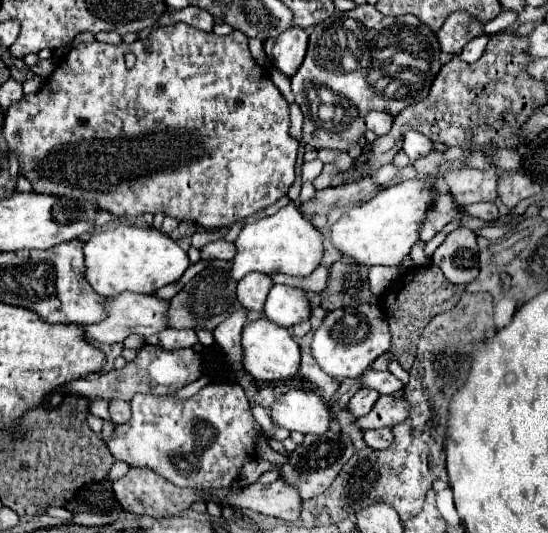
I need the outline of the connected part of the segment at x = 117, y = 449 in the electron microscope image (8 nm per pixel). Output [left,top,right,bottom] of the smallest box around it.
[106,383,262,489]

